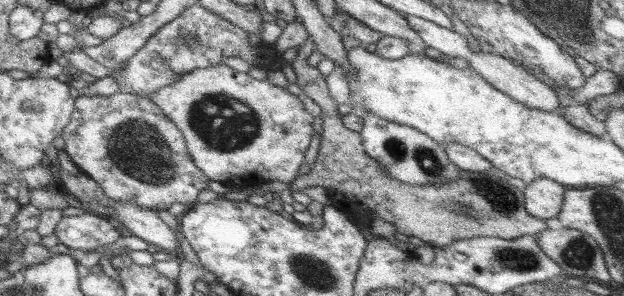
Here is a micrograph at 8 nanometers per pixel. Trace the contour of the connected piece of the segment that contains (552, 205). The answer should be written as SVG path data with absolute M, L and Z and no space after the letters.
M537 179L528 183L522 191L525 211L547 221L560 214L567 188L550 179Z

